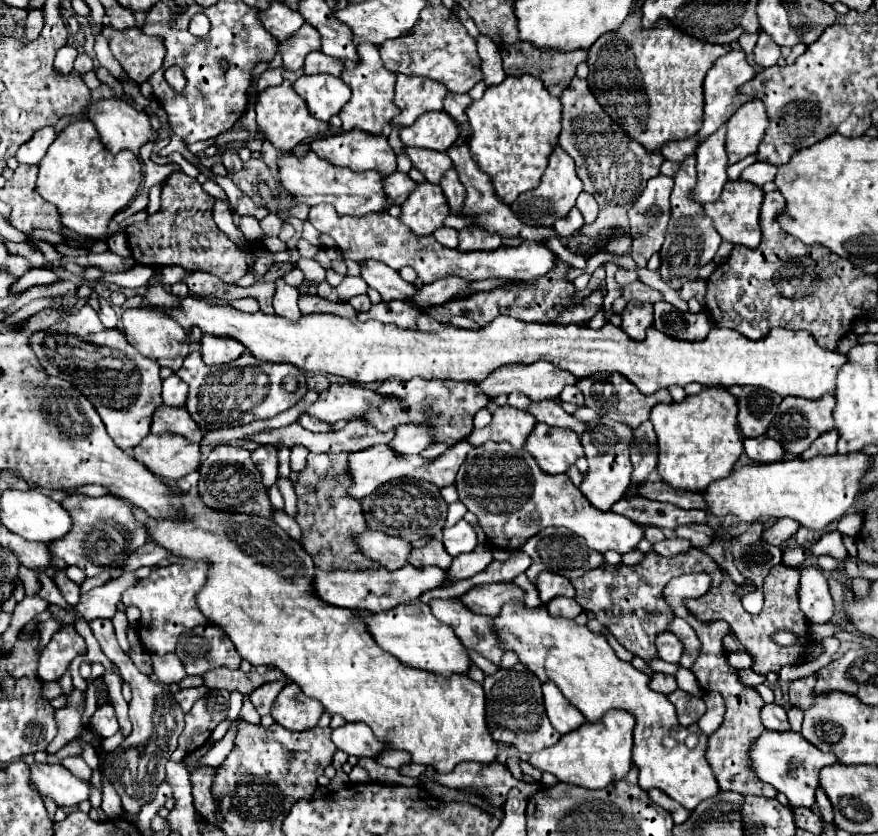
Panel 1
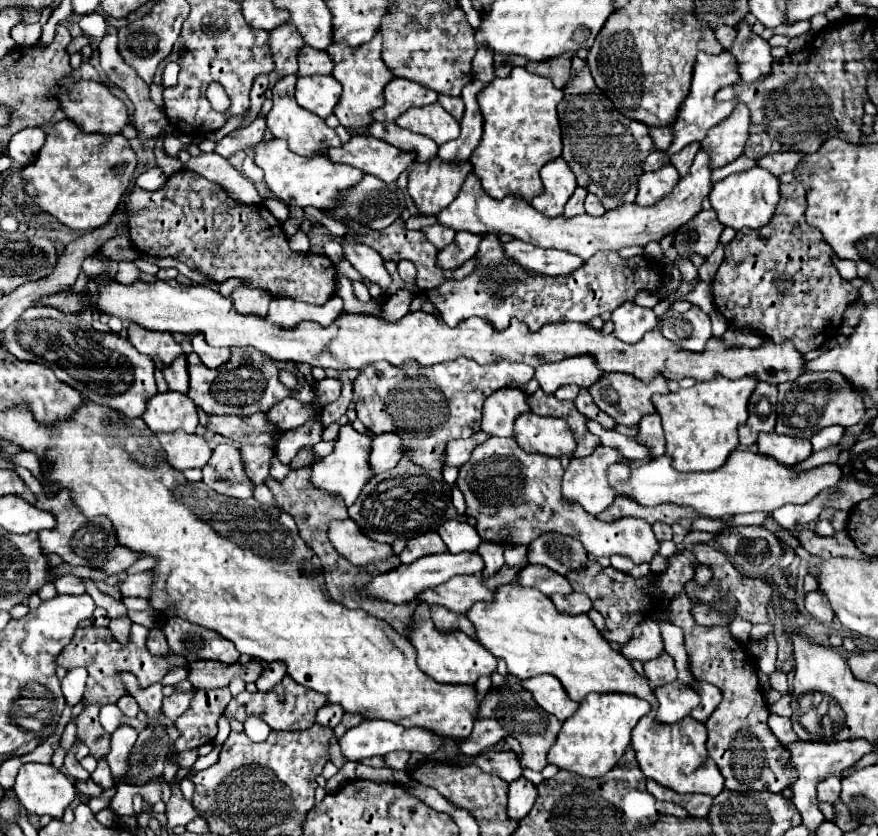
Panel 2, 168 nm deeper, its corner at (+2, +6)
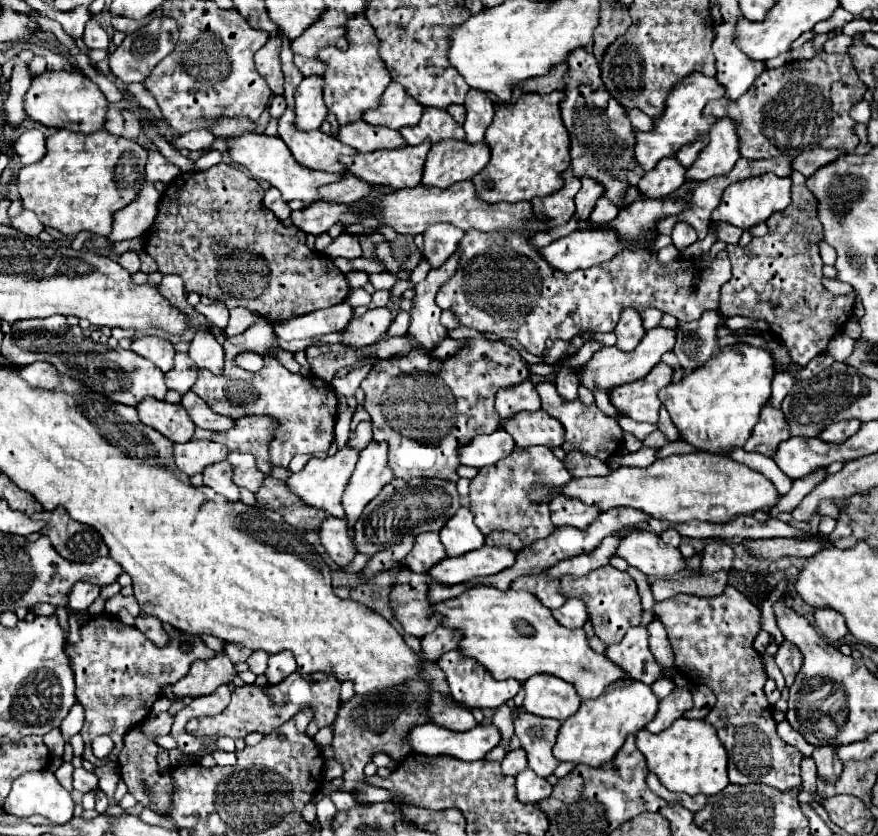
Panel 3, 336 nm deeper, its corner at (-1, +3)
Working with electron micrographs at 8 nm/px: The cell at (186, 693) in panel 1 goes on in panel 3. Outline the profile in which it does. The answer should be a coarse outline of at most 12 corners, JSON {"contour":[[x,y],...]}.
{"contour":[[169,712],[147,718],[141,730],[153,740],[169,734],[173,716]]}

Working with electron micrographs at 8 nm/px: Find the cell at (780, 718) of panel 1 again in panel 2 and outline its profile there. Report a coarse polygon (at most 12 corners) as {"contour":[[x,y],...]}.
{"contour":[[770,715],[768,725],[782,743],[798,741],[788,717]]}

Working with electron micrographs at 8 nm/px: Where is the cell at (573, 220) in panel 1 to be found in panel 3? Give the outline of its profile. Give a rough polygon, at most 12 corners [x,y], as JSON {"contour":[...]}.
{"contour":[[581,178],[575,196],[575,218],[589,218],[603,194],[591,178]]}

